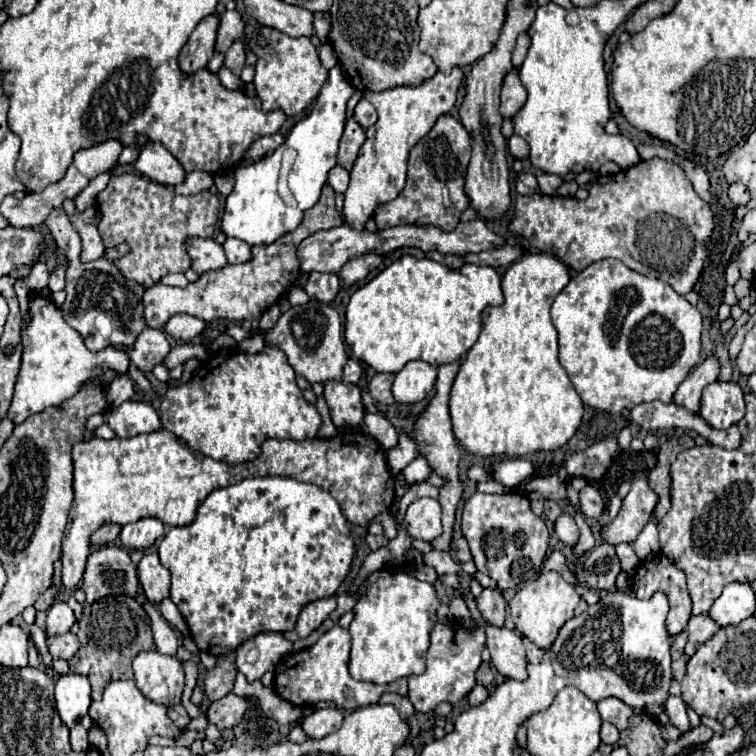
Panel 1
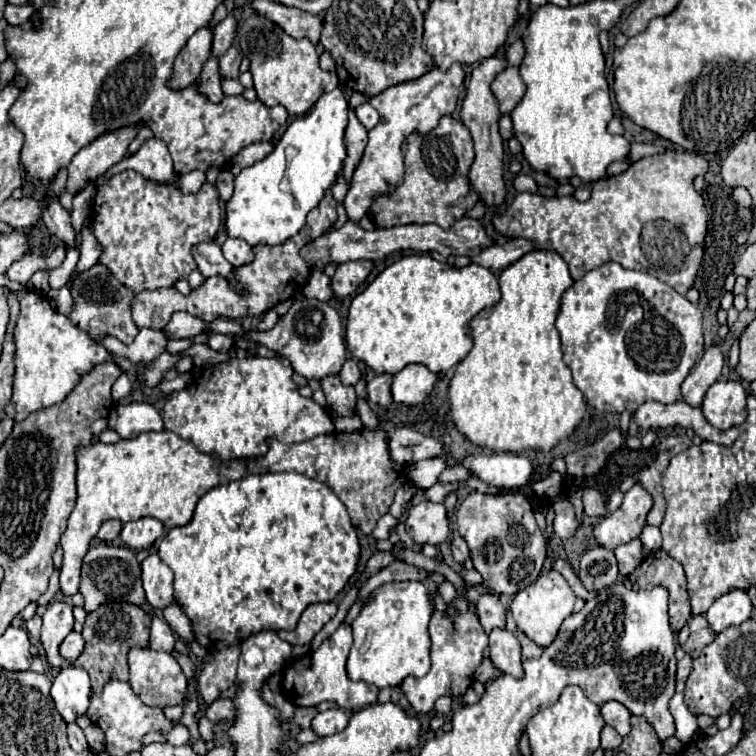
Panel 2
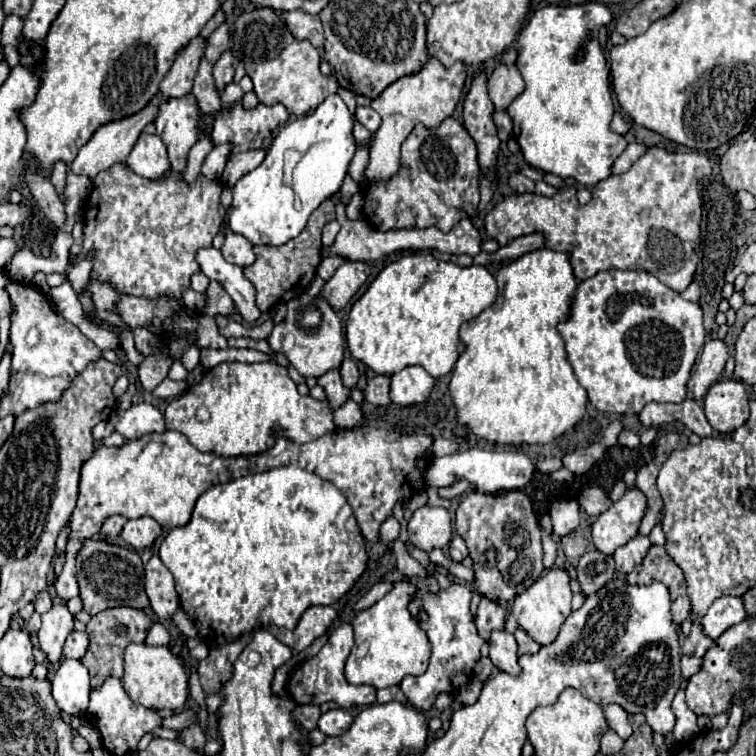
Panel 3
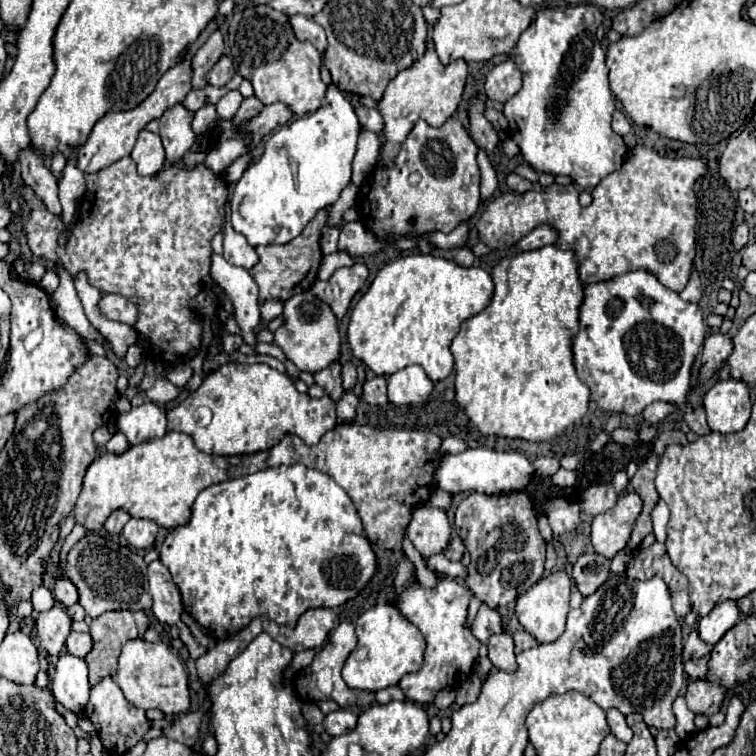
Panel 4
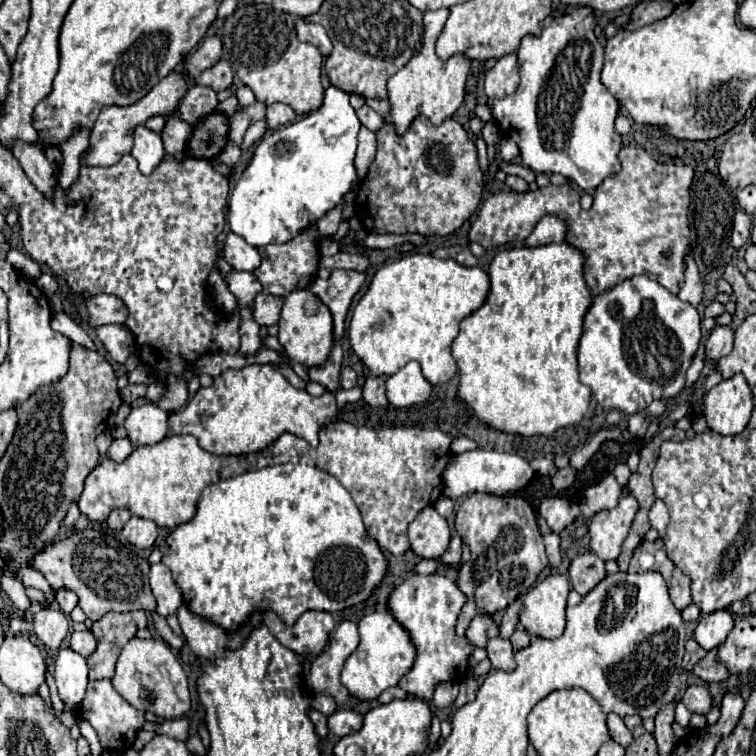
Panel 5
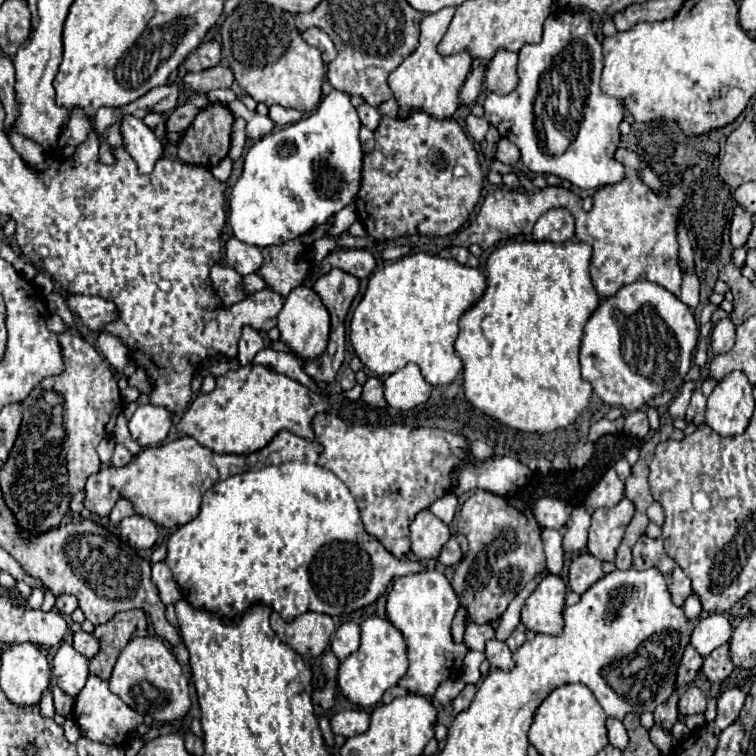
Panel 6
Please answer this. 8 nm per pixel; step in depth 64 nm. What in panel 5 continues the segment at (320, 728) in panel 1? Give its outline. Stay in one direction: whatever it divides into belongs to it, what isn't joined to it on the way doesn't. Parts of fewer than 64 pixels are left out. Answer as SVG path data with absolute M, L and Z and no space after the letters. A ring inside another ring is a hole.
M336 710L332 716L328 716L328 730L338 738L352 734L360 728L362 728L362 714L354 710Z

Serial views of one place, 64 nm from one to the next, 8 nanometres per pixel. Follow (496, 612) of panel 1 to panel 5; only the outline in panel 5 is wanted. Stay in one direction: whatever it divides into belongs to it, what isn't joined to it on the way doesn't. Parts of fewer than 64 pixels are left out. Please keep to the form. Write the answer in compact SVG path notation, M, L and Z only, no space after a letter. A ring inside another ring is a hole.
M480 612L474 616L474 620L470 622L470 626L466 630L468 640L480 648L486 648L486 642L498 634L500 634L500 630L498 630L498 624L494 622L494 618L488 614L480 614Z

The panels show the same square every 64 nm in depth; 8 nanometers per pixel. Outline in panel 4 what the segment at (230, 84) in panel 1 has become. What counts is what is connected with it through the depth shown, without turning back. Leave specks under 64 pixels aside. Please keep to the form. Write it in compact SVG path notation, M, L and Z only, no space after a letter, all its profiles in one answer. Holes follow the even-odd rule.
M230 90L230 92L228 92L226 96L222 96L220 102L216 104L218 116L220 116L220 118L226 118L226 120L234 118L236 110L240 108L240 102L242 102L242 94L240 94L240 90Z

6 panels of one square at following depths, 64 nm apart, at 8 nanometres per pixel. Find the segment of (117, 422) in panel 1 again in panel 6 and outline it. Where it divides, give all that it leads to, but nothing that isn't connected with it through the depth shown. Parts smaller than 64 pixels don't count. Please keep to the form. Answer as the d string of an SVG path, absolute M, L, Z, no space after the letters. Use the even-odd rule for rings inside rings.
M138 406L132 418L128 420L128 428L132 440L140 446L156 446L168 436L168 430L172 428L172 416L162 406Z

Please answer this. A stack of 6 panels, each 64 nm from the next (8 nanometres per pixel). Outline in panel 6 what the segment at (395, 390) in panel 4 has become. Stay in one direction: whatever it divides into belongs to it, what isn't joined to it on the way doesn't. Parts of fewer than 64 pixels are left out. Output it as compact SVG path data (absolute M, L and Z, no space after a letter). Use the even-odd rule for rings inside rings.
M406 364L384 380L384 398L392 408L410 410L430 398L432 386L422 378L416 364Z

